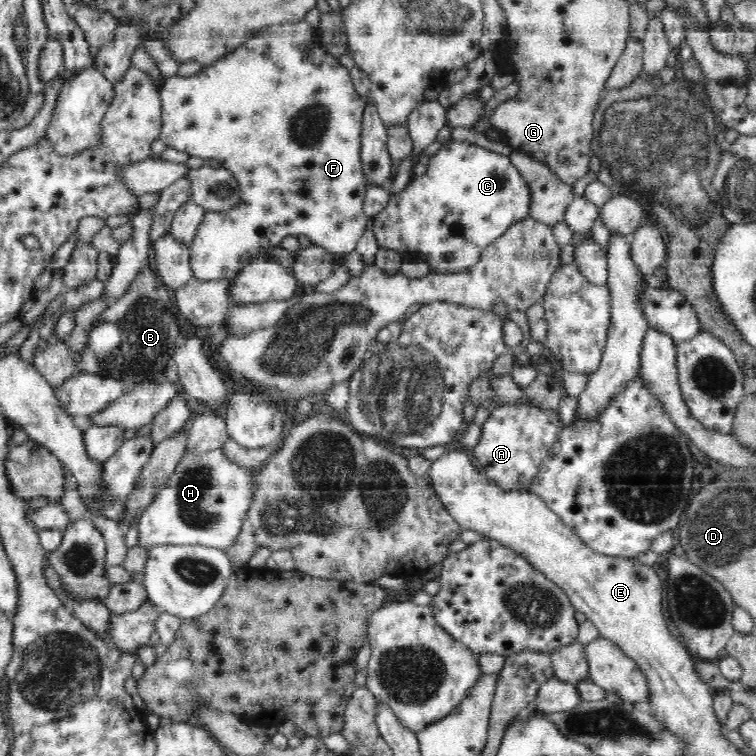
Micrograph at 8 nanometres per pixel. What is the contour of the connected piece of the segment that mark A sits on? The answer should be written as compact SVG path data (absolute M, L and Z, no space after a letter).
M532 401L519 403L500 403L492 407L488 420L481 425L478 442L473 446L472 452L476 462L484 469L489 477L500 488L529 491L532 479L542 466L543 460L548 458L550 450L564 430L561 414L557 410L545 410L534 405Z

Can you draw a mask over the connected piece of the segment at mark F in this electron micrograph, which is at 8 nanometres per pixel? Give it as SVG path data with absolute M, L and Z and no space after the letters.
M285 22L284 26L282 26L284 30L278 30L276 34L270 34L266 28L264 28L264 32L262 34L257 33L256 36L247 37L244 39L243 43L236 48L235 51L232 51L224 58L218 60L215 64L204 68L202 71L198 71L196 74L192 76L180 76L176 73L173 76L166 77L163 82L163 87L161 88L161 105L162 107L162 127L161 132L159 134L159 139L164 140L166 142L166 146L170 146L170 148L176 148L176 150L182 150L182 152L188 152L190 157L200 157L200 158L216 158L218 162L220 162L220 166L224 166L227 170L230 170L236 181L238 182L238 187L240 187L240 191L242 192L241 202L235 207L232 208L231 211L214 211L214 214L206 214L203 224L201 224L198 228L198 232L196 232L196 236L194 236L194 240L190 243L190 260L191 260L191 268L193 271L193 277L197 280L202 280L203 282L208 282L208 280L233 280L235 276L243 271L244 268L250 264L250 258L252 256L256 256L258 252L260 252L260 246L262 244L268 244L268 246L276 246L276 244L282 244L282 240L286 238L286 236L308 236L314 244L318 247L325 248L329 250L334 255L348 254L352 252L356 248L358 244L359 238L362 236L364 229L367 227L368 217L364 214L364 200L365 193L367 192L367 181L364 177L363 172L363 158L362 158L362 142L361 142L361 134L363 128L363 114L365 106L367 105L366 98L360 96L357 90L355 89L355 85L352 82L349 68L346 68L336 57L328 54L325 50L320 48L320 44L318 44L318 40L316 40L316 36L314 36L314 30L312 30L312 26L310 24L306 24L306 22L300 22L300 24L296 24L295 22Z

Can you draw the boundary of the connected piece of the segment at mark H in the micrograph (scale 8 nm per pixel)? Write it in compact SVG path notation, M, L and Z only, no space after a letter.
M188 452L183 455L175 471L169 476L153 501L141 512L138 520L138 544L146 550L150 545L196 545L225 550L238 538L242 523L254 494L254 470L238 466L222 452Z

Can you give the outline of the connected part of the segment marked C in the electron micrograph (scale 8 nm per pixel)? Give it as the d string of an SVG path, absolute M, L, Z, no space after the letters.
M450 141L430 158L426 174L412 178L404 190L392 195L388 206L372 218L373 234L382 248L396 250L401 254L422 252L432 274L458 275L475 267L482 252L514 223L529 217L530 204L528 184L512 165L509 156L474 144Z

